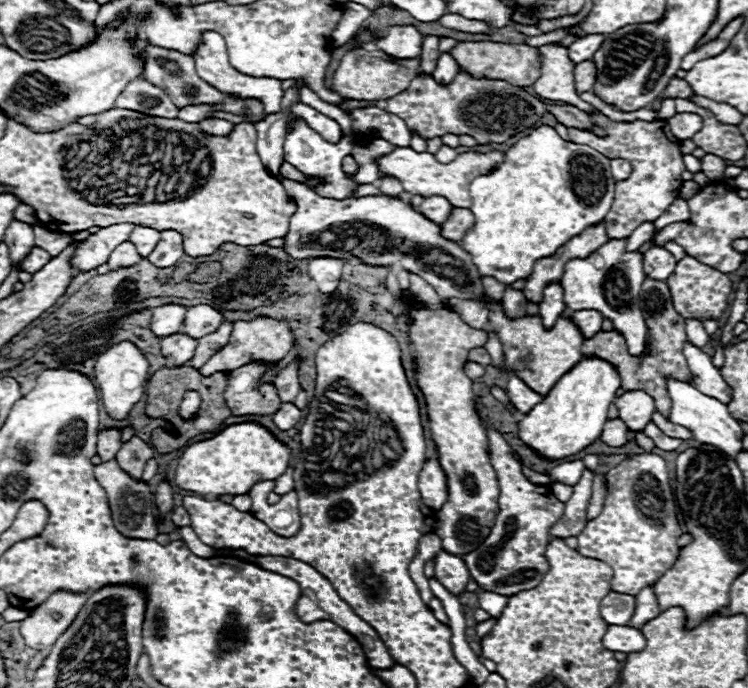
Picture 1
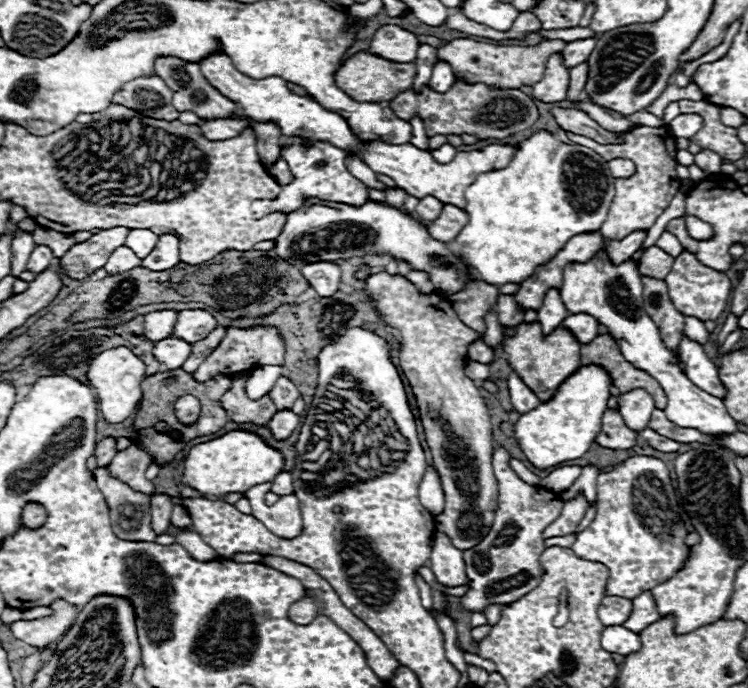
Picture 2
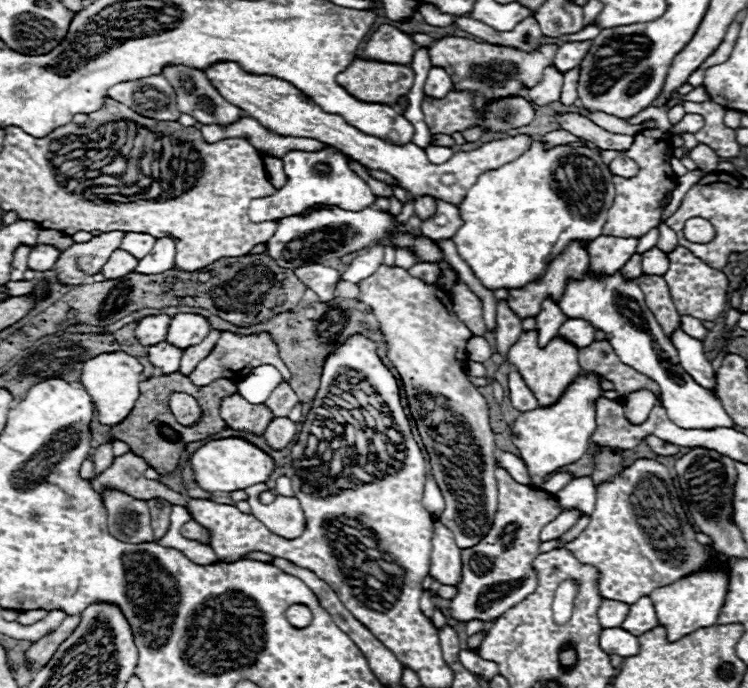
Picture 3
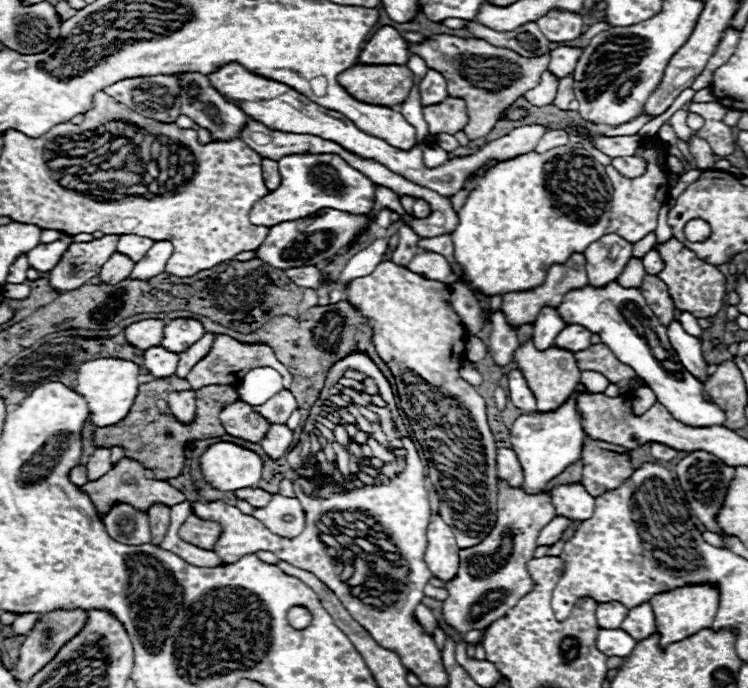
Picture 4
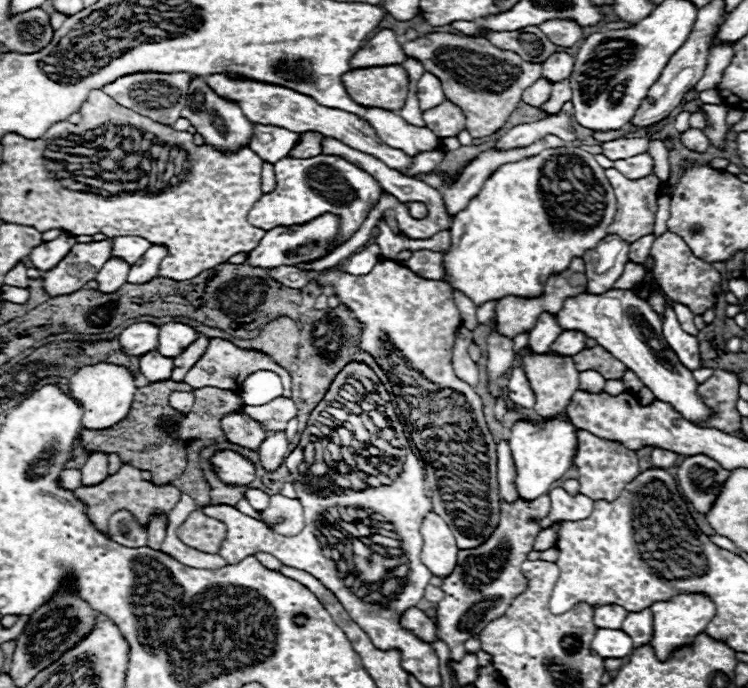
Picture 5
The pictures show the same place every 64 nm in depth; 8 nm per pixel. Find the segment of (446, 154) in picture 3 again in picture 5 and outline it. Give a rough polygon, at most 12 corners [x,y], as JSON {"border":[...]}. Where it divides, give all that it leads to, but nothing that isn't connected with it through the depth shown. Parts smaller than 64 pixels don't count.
{"border":[[442,152],[414,156],[404,176],[432,172],[444,158]]}

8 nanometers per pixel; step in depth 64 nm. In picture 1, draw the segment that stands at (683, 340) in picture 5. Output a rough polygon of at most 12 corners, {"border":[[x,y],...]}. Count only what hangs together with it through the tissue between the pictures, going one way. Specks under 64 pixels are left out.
{"border":[[686,342],[684,356],[692,384],[730,402],[730,386],[712,358]]}

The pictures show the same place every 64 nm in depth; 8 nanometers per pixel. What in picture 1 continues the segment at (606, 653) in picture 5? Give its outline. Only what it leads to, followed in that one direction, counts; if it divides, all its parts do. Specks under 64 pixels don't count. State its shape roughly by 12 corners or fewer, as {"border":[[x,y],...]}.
{"border":[[630,626],[604,634],[602,644],[612,652],[630,654],[644,648],[642,632]]}

